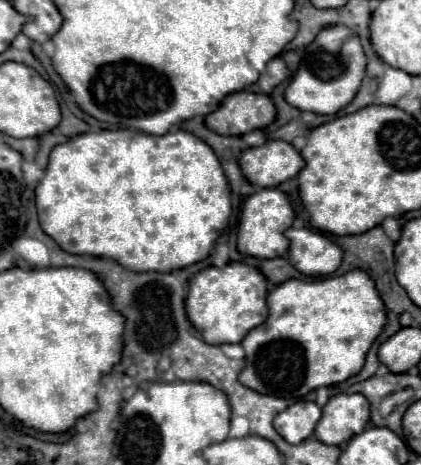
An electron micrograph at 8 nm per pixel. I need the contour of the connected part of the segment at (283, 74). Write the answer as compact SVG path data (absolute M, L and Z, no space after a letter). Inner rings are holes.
M275 57L275 59L269 61L267 71L261 75L261 79L257 83L253 83L249 89L255 91L255 93L269 95L273 91L273 87L279 85L281 81L285 81L285 79L287 79L287 67L285 67L281 57Z

